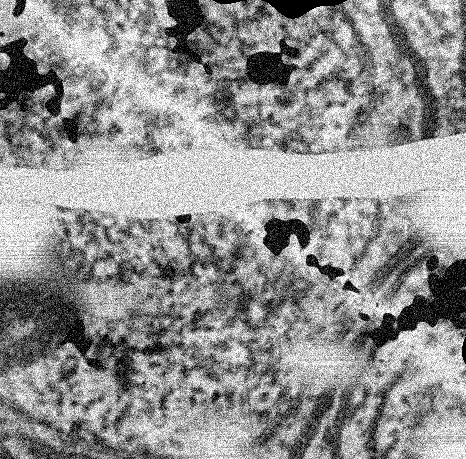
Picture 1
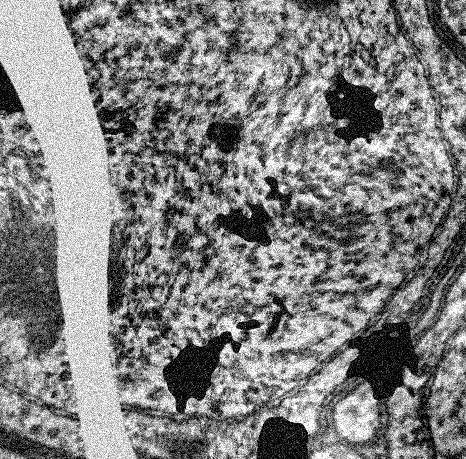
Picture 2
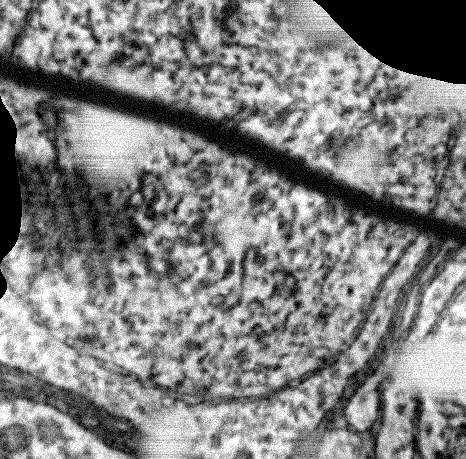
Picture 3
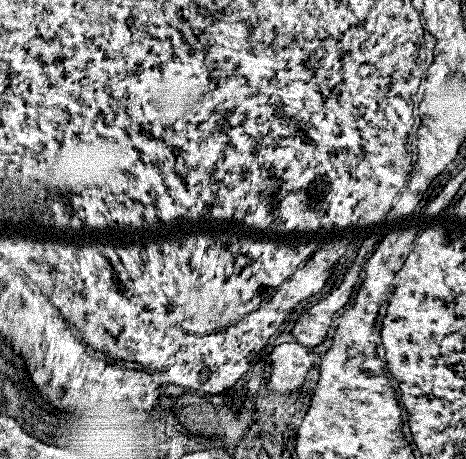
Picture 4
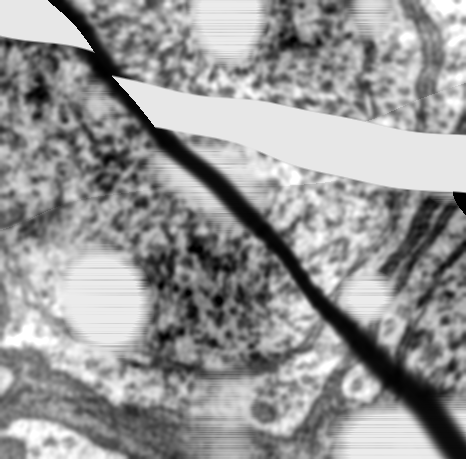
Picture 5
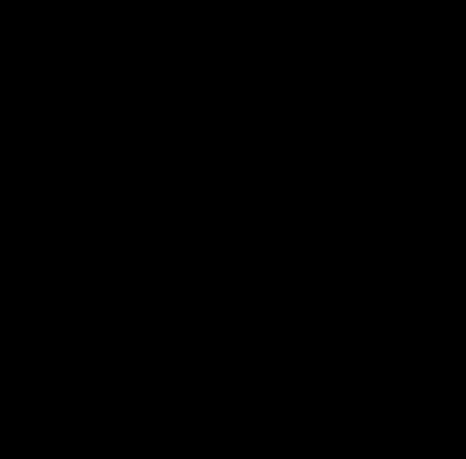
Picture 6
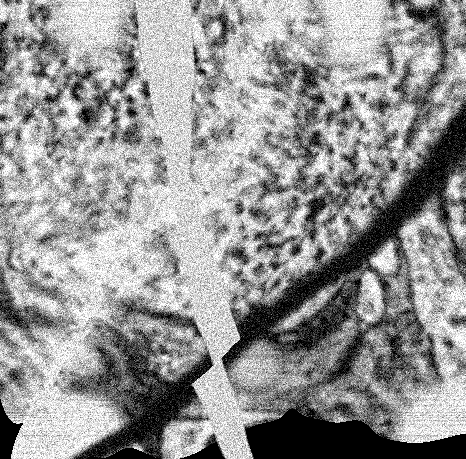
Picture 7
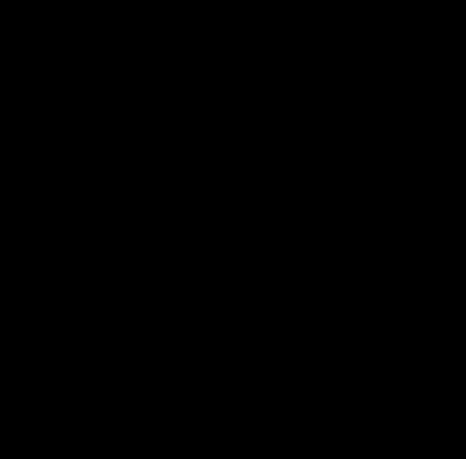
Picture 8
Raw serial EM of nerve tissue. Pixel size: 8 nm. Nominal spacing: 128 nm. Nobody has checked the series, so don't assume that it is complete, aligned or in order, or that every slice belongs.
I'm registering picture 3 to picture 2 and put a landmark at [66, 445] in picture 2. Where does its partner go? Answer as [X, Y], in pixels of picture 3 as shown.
[129, 415]

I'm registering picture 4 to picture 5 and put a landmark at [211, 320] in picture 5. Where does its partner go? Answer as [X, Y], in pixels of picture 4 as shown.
[166, 314]

